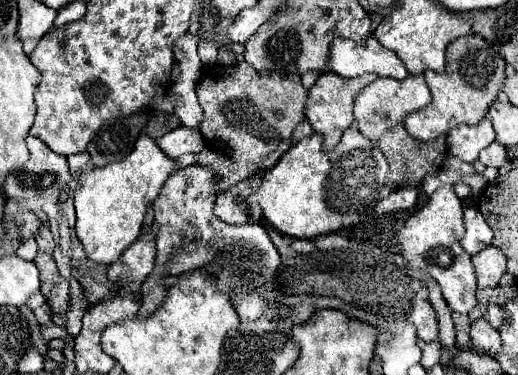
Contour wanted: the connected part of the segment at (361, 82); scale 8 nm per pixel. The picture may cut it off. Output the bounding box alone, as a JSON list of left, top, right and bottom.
[306,73,376,151]

